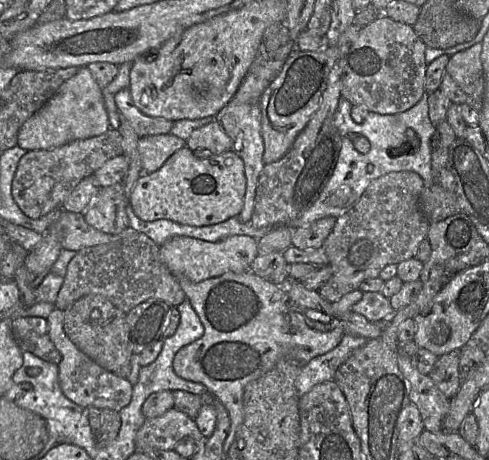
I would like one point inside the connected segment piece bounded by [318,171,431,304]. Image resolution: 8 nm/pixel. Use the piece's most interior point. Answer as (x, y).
(385, 227)

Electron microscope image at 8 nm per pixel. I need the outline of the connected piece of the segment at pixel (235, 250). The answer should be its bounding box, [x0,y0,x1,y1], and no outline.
[159,236,258,283]

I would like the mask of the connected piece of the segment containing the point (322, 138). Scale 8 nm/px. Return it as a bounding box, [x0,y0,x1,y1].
[251,60,342,229]

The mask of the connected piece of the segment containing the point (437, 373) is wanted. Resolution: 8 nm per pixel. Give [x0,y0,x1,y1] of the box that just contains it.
[428,351,461,398]

